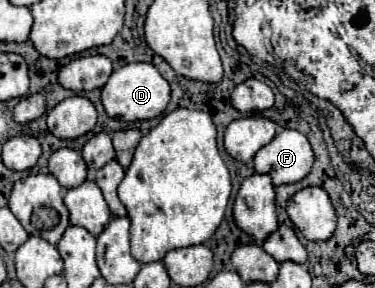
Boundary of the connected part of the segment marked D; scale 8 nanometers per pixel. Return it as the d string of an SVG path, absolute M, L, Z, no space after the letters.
M133 62L117 68L101 90L105 112L111 118L123 118L127 122L159 116L167 108L169 96L171 96L169 82L159 74L159 70L151 62Z

